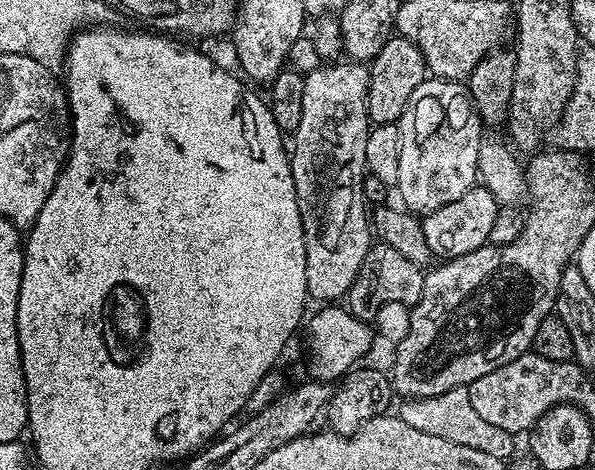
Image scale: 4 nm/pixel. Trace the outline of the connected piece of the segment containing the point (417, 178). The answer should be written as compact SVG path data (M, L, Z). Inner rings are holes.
M426 78L415 93L411 93L409 104L401 114L397 132L399 133L399 171L395 190L401 194L400 202L410 212L428 213L451 201L459 201L478 182L477 154L483 142L482 128L477 113L473 109L468 90L460 82L447 79Z

